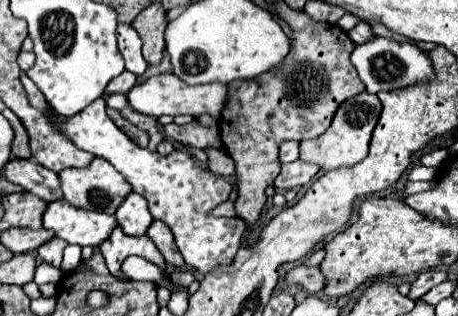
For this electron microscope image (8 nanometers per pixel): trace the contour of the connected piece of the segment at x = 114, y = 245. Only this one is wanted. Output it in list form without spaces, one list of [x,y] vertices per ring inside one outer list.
[[[114,227],[112,235],[108,239],[104,239],[104,243],[100,243],[98,249],[104,255],[106,267],[110,269],[110,273],[118,279],[124,279],[120,273],[120,263],[130,255],[140,255],[140,257],[156,263],[158,267],[166,269],[164,257],[160,255],[156,245],[146,235],[130,237],[130,235],[124,235],[124,231],[120,227]]]

